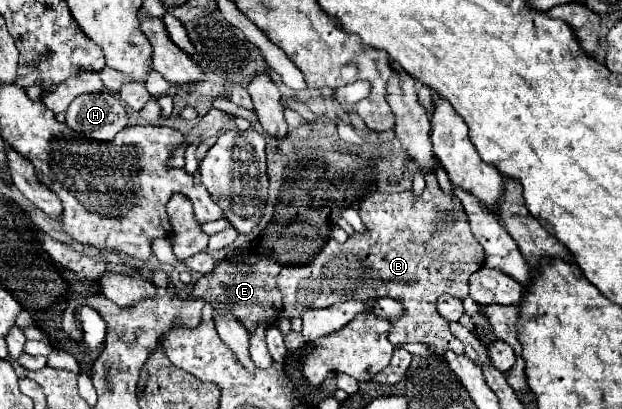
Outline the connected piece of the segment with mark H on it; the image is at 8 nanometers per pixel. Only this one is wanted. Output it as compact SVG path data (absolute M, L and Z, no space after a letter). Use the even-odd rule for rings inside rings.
M107 90L77 96L67 108L67 126L91 140L113 140L127 126L127 110L117 94Z

